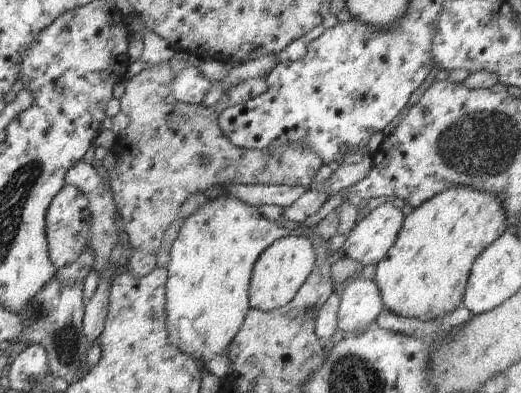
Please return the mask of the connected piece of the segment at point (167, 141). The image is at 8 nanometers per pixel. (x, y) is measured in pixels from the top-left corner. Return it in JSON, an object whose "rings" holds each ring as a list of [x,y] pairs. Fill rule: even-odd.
{"rings":[[[168,62],[149,65],[143,71],[128,79],[125,92],[120,98],[120,110],[129,116],[129,125],[124,129],[119,141],[111,148],[119,157],[114,169],[109,171],[108,184],[118,213],[123,218],[125,232],[129,237],[132,251],[129,252],[128,268],[133,276],[145,276],[156,267],[156,258],[161,240],[169,224],[179,217],[179,208],[185,208],[183,201],[192,193],[204,193],[211,186],[241,185],[286,185],[309,187],[315,174],[324,162],[305,143],[294,142],[278,146],[274,150],[244,149],[236,147],[215,122],[187,122],[187,104],[165,103],[170,94],[170,84],[176,77]]]}

